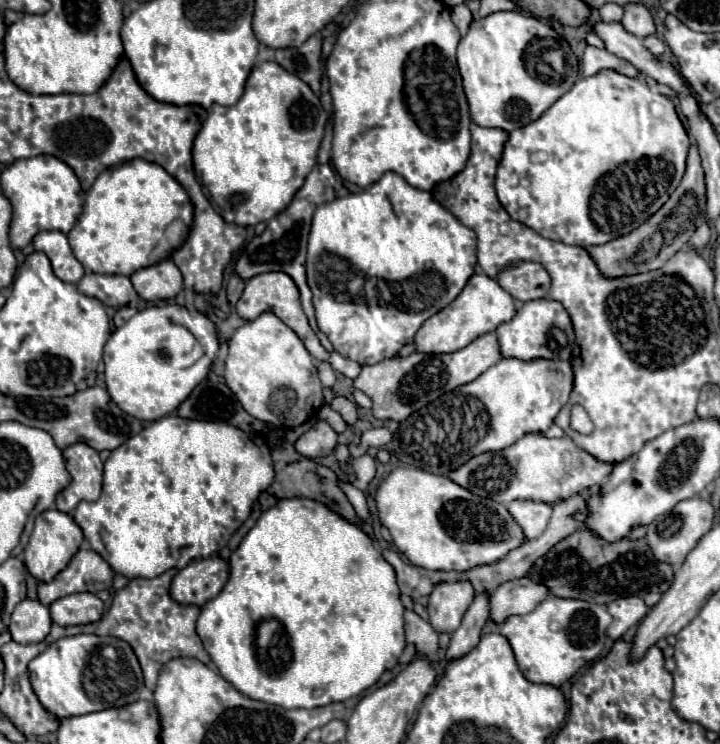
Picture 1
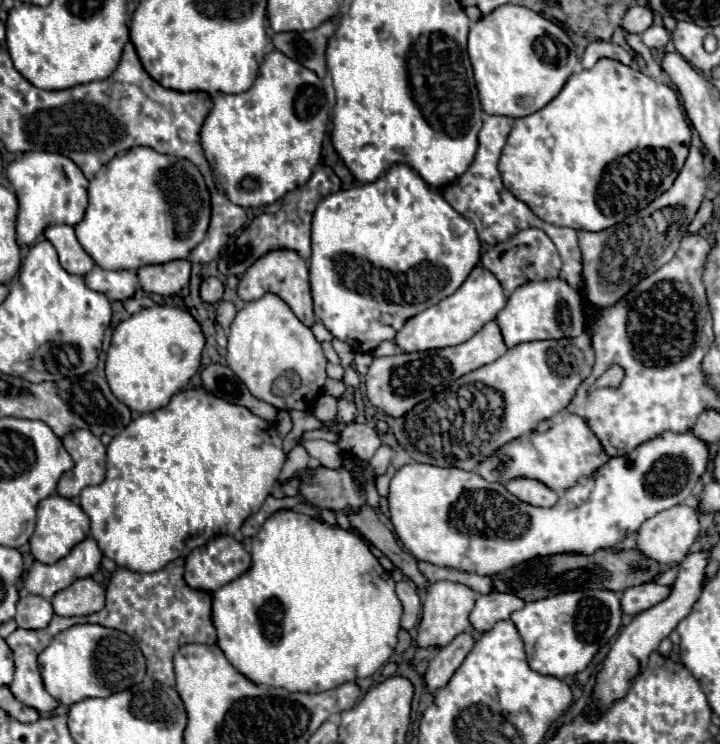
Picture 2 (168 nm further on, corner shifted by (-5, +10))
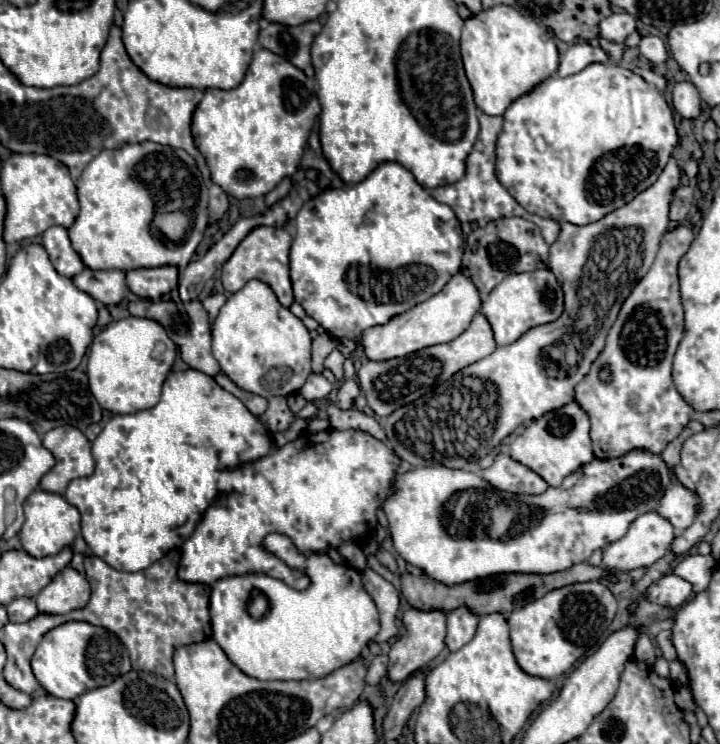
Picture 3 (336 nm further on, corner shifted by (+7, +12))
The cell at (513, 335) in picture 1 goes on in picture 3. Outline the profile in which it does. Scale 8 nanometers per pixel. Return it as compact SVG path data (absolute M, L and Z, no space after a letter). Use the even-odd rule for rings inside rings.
M534 270L534 272L522 272L506 276L482 302L480 312L488 318L496 344L512 344L516 342L524 332L528 332L534 326L554 322L564 310L564 296L562 288L556 280L556 276L550 270Z

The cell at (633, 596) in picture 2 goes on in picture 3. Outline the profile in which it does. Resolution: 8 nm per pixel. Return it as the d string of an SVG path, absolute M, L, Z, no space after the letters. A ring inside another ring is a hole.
M670 574L670 576L662 576L658 582L654 582L650 588L648 588L648 598L654 602L654 604L660 604L660 606L668 606L672 610L684 606L690 598L694 596L694 590L692 590L692 584L676 574Z

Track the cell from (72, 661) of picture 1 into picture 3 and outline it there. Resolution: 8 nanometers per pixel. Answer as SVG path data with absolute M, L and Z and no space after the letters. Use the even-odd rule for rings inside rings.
M66 622L50 630L32 656L32 670L44 690L56 698L76 700L88 690L108 686L130 670L130 658L116 634L88 622Z

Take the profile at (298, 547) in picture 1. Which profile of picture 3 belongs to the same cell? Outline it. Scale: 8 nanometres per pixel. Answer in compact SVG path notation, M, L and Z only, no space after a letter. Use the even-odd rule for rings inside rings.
M268 534L264 540L266 550L286 560L290 566L304 568L312 578L308 590L292 590L284 582L266 574L244 574L228 576L212 584L210 594L210 616L212 616L212 638L228 654L228 658L248 676L258 680L314 680L334 672L336 668L352 662L362 654L368 640L372 640L378 630L378 610L362 586L358 570L346 564L334 564L326 554L300 554L292 540L280 534Z

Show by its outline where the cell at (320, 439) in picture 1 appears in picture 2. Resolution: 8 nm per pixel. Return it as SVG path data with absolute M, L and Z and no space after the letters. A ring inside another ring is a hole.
M322 394L314 404L314 416L328 428L336 426L336 398Z

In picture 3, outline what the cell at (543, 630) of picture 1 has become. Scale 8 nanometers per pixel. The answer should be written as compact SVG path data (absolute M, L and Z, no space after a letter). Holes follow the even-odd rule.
M598 580L570 584L548 592L540 600L528 602L524 608L508 614L510 640L518 666L538 678L558 678L574 668L574 664L594 648L616 616L616 598Z

